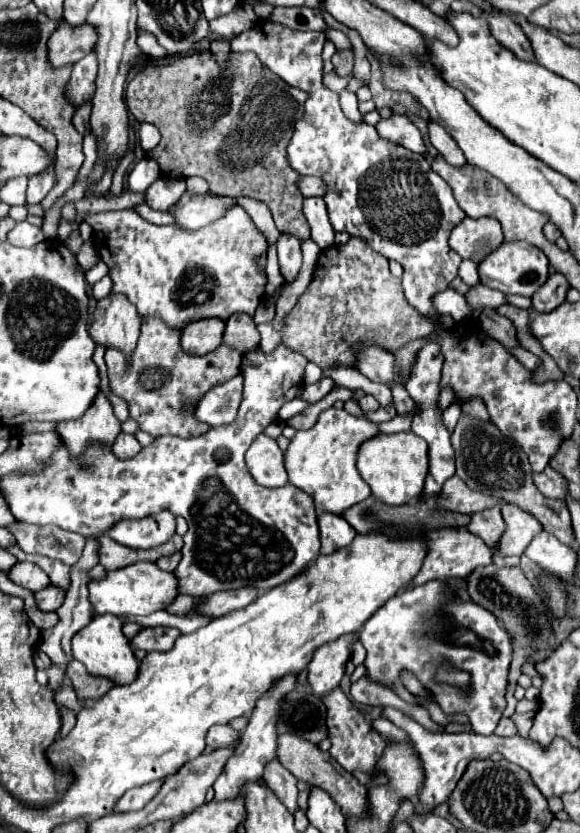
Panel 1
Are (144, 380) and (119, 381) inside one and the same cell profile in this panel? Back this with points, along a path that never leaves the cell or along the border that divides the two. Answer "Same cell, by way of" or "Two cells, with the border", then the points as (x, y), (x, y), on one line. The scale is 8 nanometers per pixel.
Same cell, by way of (130, 387)

